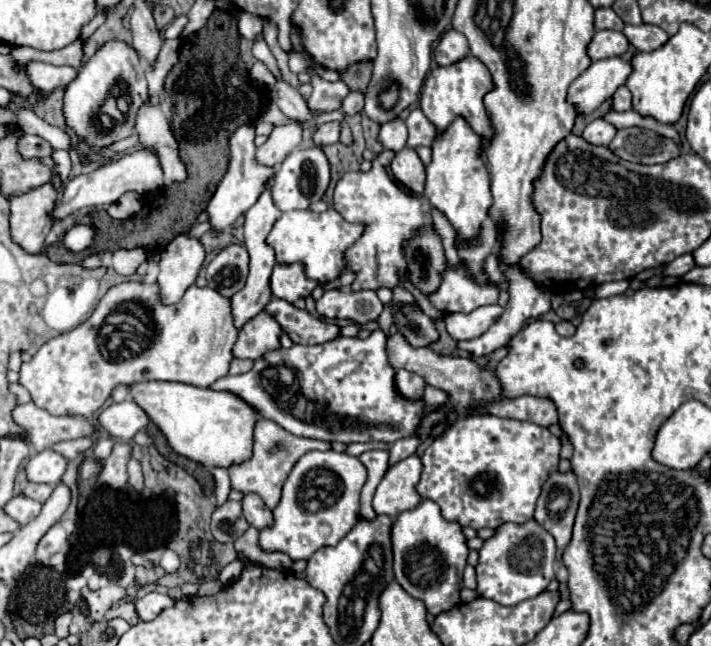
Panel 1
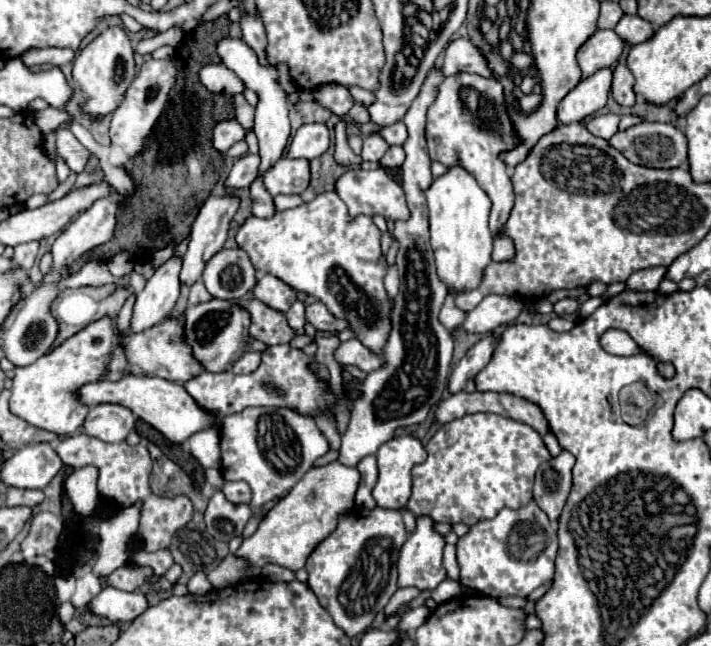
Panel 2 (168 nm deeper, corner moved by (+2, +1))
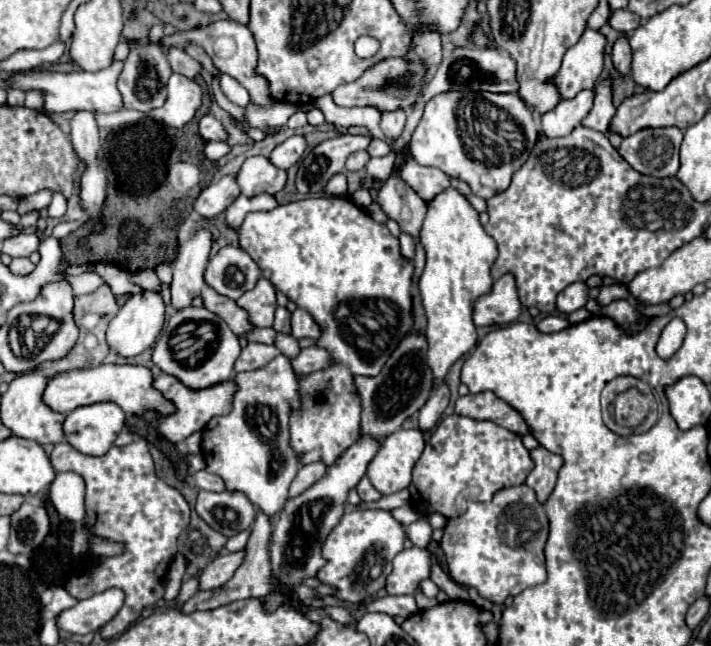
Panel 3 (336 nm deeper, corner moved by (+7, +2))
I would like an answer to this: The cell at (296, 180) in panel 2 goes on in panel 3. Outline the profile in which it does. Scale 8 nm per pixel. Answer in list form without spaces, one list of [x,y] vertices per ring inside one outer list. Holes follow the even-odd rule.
[[[250,156],[242,164],[236,180],[244,196],[256,196],[262,192],[276,194],[284,188],[288,174],[272,166],[272,162],[268,162],[264,156]]]

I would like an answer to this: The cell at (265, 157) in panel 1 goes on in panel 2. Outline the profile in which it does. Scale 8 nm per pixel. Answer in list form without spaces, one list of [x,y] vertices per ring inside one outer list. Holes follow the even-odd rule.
[[[243,155],[235,161],[233,169],[229,171],[225,179],[225,189],[229,193],[235,193],[239,189],[249,189],[257,173],[259,173],[259,155]]]

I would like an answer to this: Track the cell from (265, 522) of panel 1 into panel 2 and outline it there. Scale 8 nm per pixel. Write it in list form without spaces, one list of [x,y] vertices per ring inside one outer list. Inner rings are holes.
[[[225,481],[221,485],[221,493],[235,505],[241,505],[241,503],[249,503],[251,499],[251,491],[249,491],[249,485],[243,483],[243,481]]]

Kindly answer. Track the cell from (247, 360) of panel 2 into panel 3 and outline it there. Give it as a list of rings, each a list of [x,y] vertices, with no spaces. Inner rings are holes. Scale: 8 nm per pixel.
[[[250,342],[242,354],[238,356],[236,364],[234,364],[234,372],[250,372],[250,370],[258,370],[264,368],[272,358],[276,358],[280,354],[280,350],[276,346],[268,346],[268,344],[260,344],[260,342]]]

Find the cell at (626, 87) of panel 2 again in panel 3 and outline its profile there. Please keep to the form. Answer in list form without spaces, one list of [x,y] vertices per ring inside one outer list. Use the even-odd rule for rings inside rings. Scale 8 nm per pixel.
[[[626,38],[616,40],[614,50],[612,50],[612,62],[614,62],[614,68],[620,76],[630,74],[630,60],[632,60],[632,50],[628,46],[628,40]]]

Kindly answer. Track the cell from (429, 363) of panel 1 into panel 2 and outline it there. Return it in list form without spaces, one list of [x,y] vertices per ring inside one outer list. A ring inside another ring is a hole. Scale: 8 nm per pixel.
[[[349,339],[349,341],[341,343],[335,349],[333,357],[339,365],[343,365],[343,367],[351,365],[351,367],[357,367],[365,373],[375,371],[383,363],[383,355],[369,355],[369,351],[365,351],[365,347],[361,347],[361,343],[357,343],[355,339]]]

